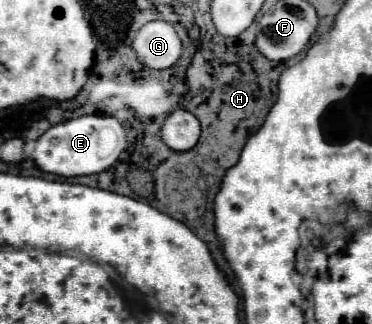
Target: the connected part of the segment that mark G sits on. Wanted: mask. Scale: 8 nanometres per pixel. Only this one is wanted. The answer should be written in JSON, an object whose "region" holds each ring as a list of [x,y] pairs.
{"region":[[[167,21],[145,23],[137,31],[131,47],[137,59],[151,69],[169,69],[181,57],[181,39]]]}

